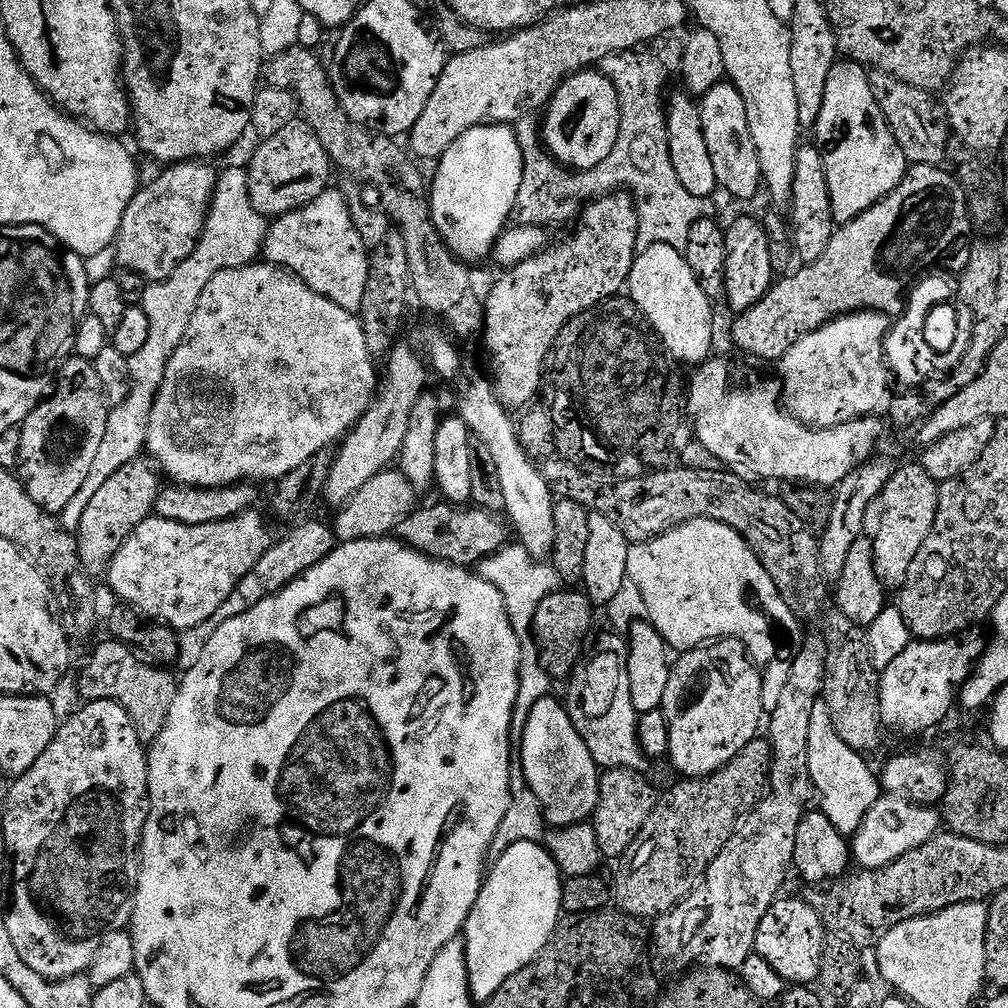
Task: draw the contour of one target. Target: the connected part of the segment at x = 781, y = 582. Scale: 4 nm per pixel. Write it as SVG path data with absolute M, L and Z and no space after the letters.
M548 458L548 459L545 459L545 460L544 460L544 461L543 461L543 464L542 464L542 471L543 471L543 474L544 474L544 481L545 481L545 482L546 482L546 483L548 483L548 488L549 488L549 489L550 489L550 491L551 491L551 492L552 492L552 495L553 495L553 497L556 497L556 498L559 498L559 499L561 499L561 500L573 500L573 501L574 501L574 502L576 502L576 503L578 503L578 504L581 504L581 506L583 506L583 507L584 507L584 508L586 508L586 509L587 509L587 510L595 510L595 511L597 511L597 512L601 512L601 514L602 514L602 515L604 515L604 516L605 516L605 517L606 517L606 518L610 518L610 522L614 522L614 526L618 526L618 530L622 530L622 534L623 534L623 535L624 535L624 537L625 537L625 538L626 538L626 539L627 539L627 540L628 540L628 542L629 542L629 545L633 545L633 544L644 544L644 543L645 543L645 542L647 542L647 540L653 540L653 538L655 538L655 537L656 537L656 536L661 536L661 534L663 534L663 532L668 532L668 531L670 531L670 530L671 530L671 528L676 528L676 527L677 527L677 526L678 526L678 525L680 525L680 524L688 524L688 523L689 523L689 522L690 522L690 521L691 521L691 520L713 520L713 521L714 521L714 522L722 522L722 523L723 523L723 524L725 524L725 525L726 525L726 526L730 526L730 530L734 530L734 531L735 531L735 532L736 532L736 533L738 533L738 535L739 535L739 536L741 536L741 538L743 538L743 539L744 539L744 540L745 540L745 542L747 542L747 544L749 544L749 546L750 546L750 547L751 547L751 548L752 548L752 549L753 549L753 550L754 550L754 554L755 554L755 555L756 555L756 557L757 557L757 558L758 558L758 559L759 559L759 560L760 560L760 561L761 561L761 562L762 562L762 566L763 566L763 567L764 567L764 569L765 569L765 570L766 570L766 574L770 574L770 578L771 578L771 579L772 579L772 581L773 581L773 582L774 582L774 586L778 586L778 594L782 594L782 598L783 598L783 599L784 599L784 601L785 601L785 602L786 602L786 606L790 606L790 610L791 610L791 611L792 611L792 613L794 613L794 614L795 614L795 615L796 615L796 618L797 618L797 620L799 620L799 621L801 621L801 622L807 622L807 620L816 620L816 619L818 619L818 618L819 618L819 616L820 616L820 615L822 615L822 614L823 614L823 612L824 612L824 611L826 611L826 610L827 610L827 608L828 608L828 604L829 604L829 608L830 608L830 610L829 610L829 612L828 612L828 613L826 613L826 614L825 614L825 616L824 616L824 617L822 617L822 618L821 618L821 620L820 620L820 628L818 628L818 632L819 632L819 635L821 635L821 636L823 636L823 638L824 638L824 641L825 641L825 642L826 642L826 666L825 666L825 667L824 667L824 690L823 690L823 693L822 693L822 699L823 699L823 700L824 700L824 702L825 702L825 704L826 704L826 706L828 706L828 707L829 707L829 708L830 708L830 717L831 717L831 718L832 718L832 719L833 719L833 720L834 720L834 727L835 727L835 729L836 729L836 730L838 730L838 735L839 735L839 737L840 737L840 738L842 738L842 741L843 741L843 742L846 742L846 745L848 745L848 746L850 746L850 747L852 747L852 748L853 748L853 750L854 750L854 751L856 751L856 752L859 752L859 753L861 753L861 754L869 754L869 753L868 753L868 752L872 752L872 751L874 751L874 750L875 750L875 748L876 748L876 747L878 747L878 746L879 746L879 744L880 744L880 739L882 739L882 738L883 738L883 736L884 736L884 735L886 735L886 729L885 729L885 727L884 727L884 725L883 725L883 724L881 724L881 722L880 722L880 672L879 672L879 671L878 671L878 669L877 669L877 667L876 667L876 665L875 665L875 663L874 663L874 656L873 656L873 653L872 653L872 652L871 652L871 651L870 651L870 645L869 645L869 643L868 643L868 638L867 638L867 635L866 635L866 632L865 632L865 629L864 629L864 628L863 628L863 627L861 627L861 625L858 625L858 624L855 624L855 623L854 623L854 622L850 622L850 618L846 618L846 614L842 614L842 613L841 613L841 612L840 612L840 609L839 609L839 608L837 608L837 607L835 607L835 606L832 606L832 607L830 607L830 584L829 584L829 581L827 581L827 580L825 580L825 578L824 578L824 571L823 571L823 570L822 570L822 566L821 566L821 565L820 565L820 545L819 545L819 543L818 543L818 540L817 540L817 537L816 537L816 536L815 536L815 535L814 535L814 532L813 532L813 529L811 529L811 528L809 528L809 527L808 527L808 525L807 525L807 524L804 524L804 523L802 523L802 522L801 522L801 521L800 521L800 519L799 519L799 518L798 518L798 514L794 514L794 510L790 510L790 506L786 506L786 505L785 505L785 504L784 504L784 501L783 501L783 499L781 499L781 497L780 497L780 496L779 496L779 495L776 495L776 494L775 494L775 496L771 496L771 494L770 494L770 493L768 493L768 492L759 492L759 490L758 490L758 489L756 489L756 488L755 488L755 486L754 486L754 485L752 485L752 484L747 484L747 482L746 482L746 481L744 481L744 480L743 480L743 478L744 478L744 479L745 479L745 477L744 477L744 476L743 476L743 475L740 475L740 474L737 474L737 473L736 473L736 472L735 472L735 471L732 471L732 470L719 470L719 471L714 471L714 470L696 470L696 469L688 469L688 468L683 468L683 467L681 467L681 466L675 466L675 468L668 468L668 469L666 469L666 470L665 470L665 472L660 472L660 471L661 471L661 470L653 470L653 471L651 471L651 472L649 472L649 473L647 473L647 474L645 474L645 475L642 475L642 476L634 476L634 477L631 477L631 478L616 478L616 479L613 479L613 477L612 477L612 476L611 476L611 475L608 475L608 476L609 476L609 477L608 477L608 476L584 476L584 471L585 471L585 469L584 469L584 468L583 468L583 467L581 467L581 465L578 465L578 464L574 464L574 463L572 463L572 461L571 461L571 460L565 460L565 459L563 459L563 458Z

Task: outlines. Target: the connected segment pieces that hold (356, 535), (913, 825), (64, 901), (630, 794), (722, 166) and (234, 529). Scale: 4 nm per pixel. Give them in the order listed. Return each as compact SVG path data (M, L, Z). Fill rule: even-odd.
M399 470L379 472L358 494L354 494L342 505L334 519L334 531L337 541L379 540L395 533L396 527L418 507L416 501L417 485L411 484Z
M881 795L866 814L865 820L851 837L851 855L861 869L890 866L902 854L910 854L918 846L930 842L942 828L942 816L935 807L916 804L907 796Z
M93 700L83 705L85 708L81 712L73 714L69 720L65 719L60 727L56 729L56 737L54 742L50 742L50 746L46 746L46 754L42 754L42 758L38 758L38 762L34 762L34 766L30 766L30 770L26 770L26 774L15 777L11 781L12 789L8 792L8 801L4 804L4 836L2 842L8 848L10 857L10 885L12 884L12 901L6 904L7 916L5 918L6 930L10 932L11 941L18 950L18 955L26 962L30 969L47 980L65 980L71 976L79 976L87 973L88 968L94 962L94 954L96 953L97 942L104 937L107 932L123 932L131 925L132 908L136 905L136 879L140 876L140 839L144 833L144 823L148 817L148 752L146 745L138 738L138 730L134 730L134 722L130 718L130 714L122 705L115 704L112 700Z
M609 768L600 772L598 806L592 813L590 822L598 834L598 848L605 861L619 861L624 852L632 847L638 834L643 832L646 818L650 818L654 810L658 792L652 789L651 782L644 774L635 768Z
M721 82L708 91L700 100L700 117L706 146L709 147L710 158L713 159L714 174L718 177L718 186L740 200L750 200L760 191L762 186L761 166L758 162L757 147L750 135L749 119L746 117L746 104L738 90L730 82Z
M249 510L234 520L223 520L206 526L186 526L182 522L170 522L155 514L143 520L136 529L122 542L118 554L110 562L106 573L106 581L117 596L117 601L128 606L135 606L145 617L155 618L169 628L183 630L196 627L208 618L226 598L241 587L240 580L249 579L255 573L256 564L270 550L274 535L268 524L256 513ZM156 592L176 592L176 601L167 600Z

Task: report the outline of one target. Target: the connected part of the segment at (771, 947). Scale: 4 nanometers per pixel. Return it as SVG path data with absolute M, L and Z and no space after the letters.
M777 898L774 906L766 910L766 918L758 926L755 955L766 958L778 974L792 986L812 986L819 981L822 970L822 950L826 929L822 918L810 905L807 899L784 900Z

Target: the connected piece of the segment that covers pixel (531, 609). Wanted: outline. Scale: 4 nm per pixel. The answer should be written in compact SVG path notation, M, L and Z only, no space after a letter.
M518 542L504 545L493 555L481 560L476 566L476 572L502 594L503 601L506 602L507 616L515 632L520 635L520 685L515 711L526 718L532 707L550 694L551 688L548 687L554 683L553 677L542 661L540 649L532 635L532 627L534 614L538 614L538 606L561 587L559 574L551 563L544 560L538 561Z

